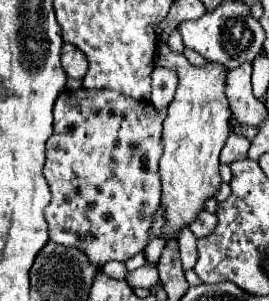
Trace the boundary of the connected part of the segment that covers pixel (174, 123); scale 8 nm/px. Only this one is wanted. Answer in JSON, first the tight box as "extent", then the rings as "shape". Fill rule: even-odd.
{"extent":[155,45,231,240],"shape":[[[160,45],[155,56],[155,66],[175,68],[179,74],[179,84],[173,102],[167,108],[167,118],[163,124],[163,156],[159,162],[161,168],[161,206],[165,206],[167,224],[163,234],[167,240],[177,236],[177,230],[197,216],[203,210],[203,202],[211,198],[219,186],[219,152],[231,132],[231,110],[225,96],[227,86],[227,68],[219,62],[205,62],[203,66],[193,66],[183,53],[177,54]]]}

